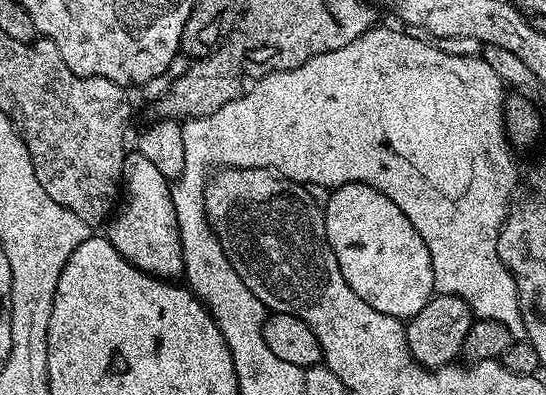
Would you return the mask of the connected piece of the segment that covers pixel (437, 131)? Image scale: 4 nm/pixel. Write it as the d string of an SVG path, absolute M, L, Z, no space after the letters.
M383 25L374 26L371 31L364 32L352 45L344 45L344 49L336 49L332 53L320 53L312 57L304 65L291 71L277 71L264 77L250 92L236 101L228 101L224 109L216 109L216 113L208 113L208 117L188 119L182 123L184 137L184 172L189 175L205 176L211 170L210 163L218 163L222 167L269 167L285 179L294 183L324 183L341 185L343 183L363 183L372 185L384 197L388 197L412 221L416 233L424 237L424 245L428 245L428 253L432 257L432 273L434 289L440 295L455 295L469 305L471 311L479 319L500 321L515 337L525 336L524 321L518 304L518 290L512 273L500 261L500 253L496 249L496 241L500 233L500 225L506 216L515 187L520 182L518 163L514 160L515 152L506 138L506 113L504 110L504 84L488 62L478 55L453 56L434 47L433 42L416 41L406 35L405 30L393 31Z

